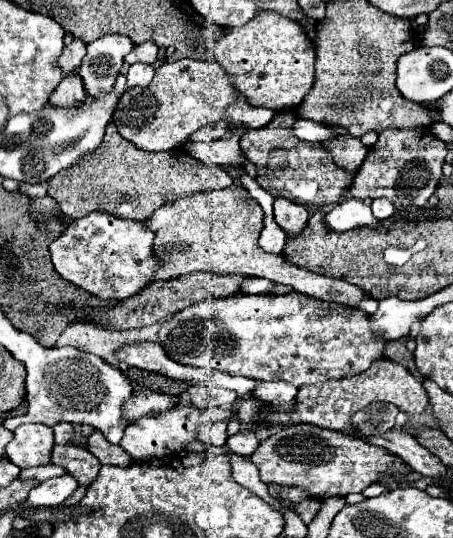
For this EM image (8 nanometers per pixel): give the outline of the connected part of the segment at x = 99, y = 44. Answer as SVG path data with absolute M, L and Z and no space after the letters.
M104 35L88 43L88 51L80 65L80 77L84 89L90 97L96 97L100 91L108 91L124 63L124 55L132 51L134 43L126 35Z

